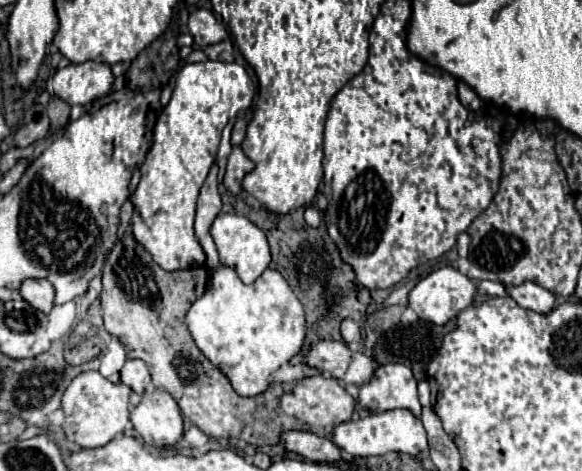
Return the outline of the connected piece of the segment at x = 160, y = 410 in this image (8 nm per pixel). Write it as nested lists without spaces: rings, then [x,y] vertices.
[[[159,389],[145,391],[141,403],[131,411],[133,429],[151,447],[175,447],[183,437],[183,415],[177,401]]]

